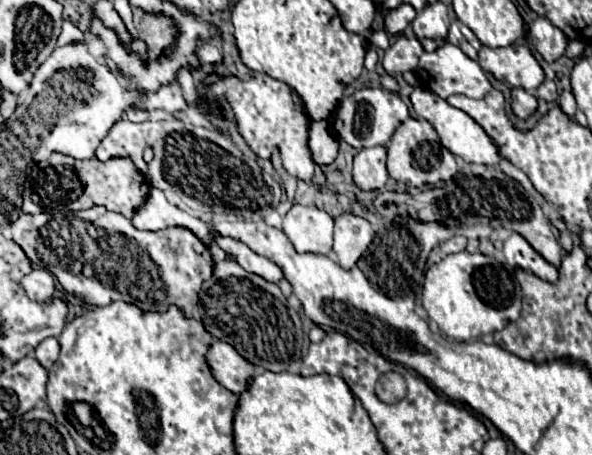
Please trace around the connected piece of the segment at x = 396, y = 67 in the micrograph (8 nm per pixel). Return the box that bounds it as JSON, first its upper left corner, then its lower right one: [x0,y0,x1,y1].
[383,35,423,75]

